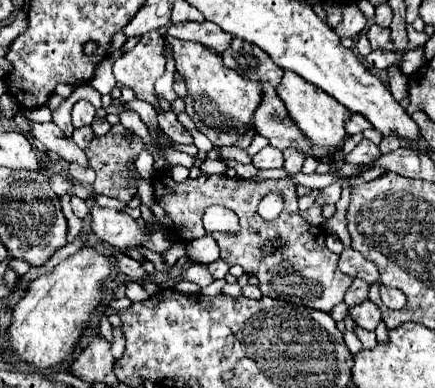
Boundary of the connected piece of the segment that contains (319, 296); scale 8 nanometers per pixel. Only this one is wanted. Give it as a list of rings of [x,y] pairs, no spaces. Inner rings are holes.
[[[154,173],[158,185],[154,185],[154,199],[172,219],[170,237],[186,243],[190,239],[198,239],[206,235],[202,225],[202,215],[210,205],[222,205],[232,209],[240,219],[240,233],[212,233],[216,239],[222,259],[228,265],[242,265],[248,275],[256,275],[260,279],[260,291],[266,297],[292,301],[298,305],[306,305],[312,309],[320,309],[330,313],[336,303],[344,301],[344,293],[352,283],[352,277],[344,275],[338,269],[338,255],[326,247],[326,229],[310,225],[298,213],[298,197],[294,191],[294,183],[290,179],[242,179],[228,175],[198,175],[196,179],[188,177],[182,183],[174,183],[170,173]],[[268,193],[280,193],[284,197],[284,209],[274,221],[264,221],[258,215],[258,203]],[[278,239],[282,241],[282,249],[278,253],[266,253],[262,245],[266,241]]]

